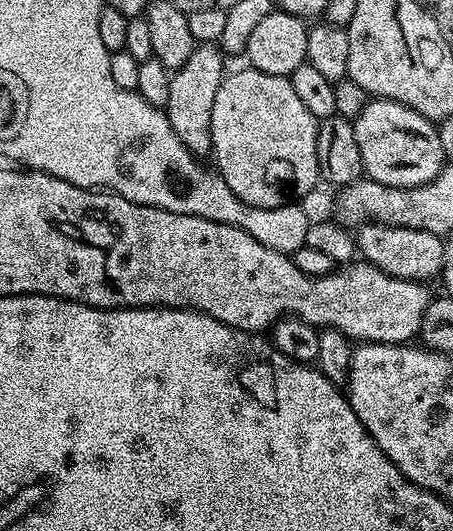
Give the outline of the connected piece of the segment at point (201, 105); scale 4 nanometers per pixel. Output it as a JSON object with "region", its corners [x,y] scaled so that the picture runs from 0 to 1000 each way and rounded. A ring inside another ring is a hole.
{"region":[[[437,83],[424,105],[375,143],[371,196],[362,202],[366,222],[397,260],[397,271],[430,294],[461,292],[468,284],[468,196],[477,196],[477,173],[494,145],[490,115],[494,104],[479,85]]]}

